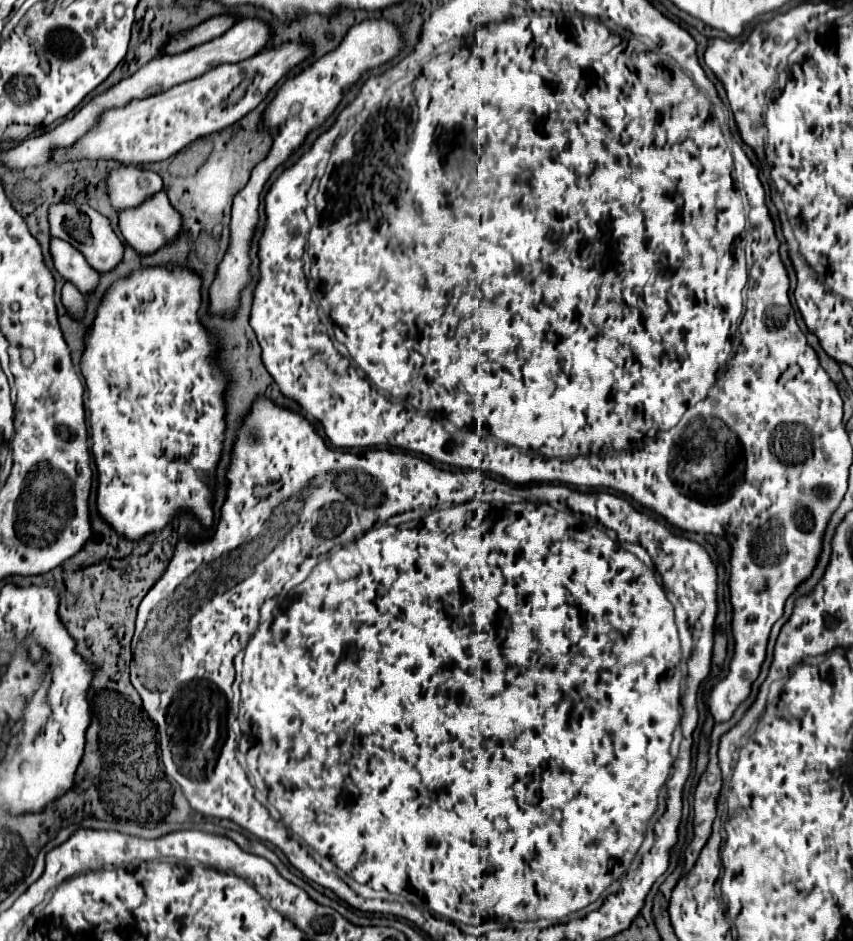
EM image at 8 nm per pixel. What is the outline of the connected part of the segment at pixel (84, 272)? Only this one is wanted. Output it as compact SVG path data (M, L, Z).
M52 239L50 249L58 273L66 281L72 281L84 295L92 295L98 287L100 273L86 263L84 255L62 239Z

